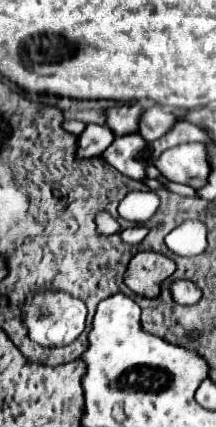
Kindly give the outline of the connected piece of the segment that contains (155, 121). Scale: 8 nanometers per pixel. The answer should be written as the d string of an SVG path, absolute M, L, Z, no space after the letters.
M149 105L139 119L139 135L143 135L147 143L151 143L167 133L173 123L175 115L171 111L165 111L161 105Z

